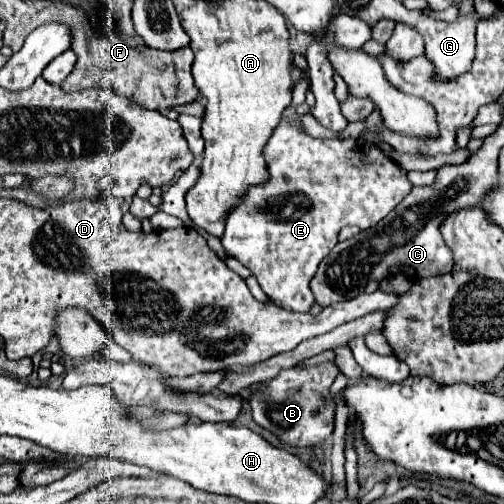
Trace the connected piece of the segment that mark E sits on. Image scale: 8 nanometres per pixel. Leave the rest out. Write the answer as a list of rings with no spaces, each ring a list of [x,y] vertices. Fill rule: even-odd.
[[[286,121],[280,123],[280,125],[276,127],[276,131],[272,133],[272,137],[268,139],[268,143],[266,143],[266,147],[264,147],[264,159],[266,159],[266,163],[268,163],[268,175],[270,175],[270,179],[264,181],[262,185],[252,185],[252,187],[242,195],[240,203],[238,203],[238,205],[228,213],[228,217],[226,217],[226,229],[224,229],[224,235],[222,235],[220,241],[222,241],[224,249],[226,249],[226,253],[228,253],[230,257],[236,257],[242,265],[246,265],[246,267],[252,271],[252,275],[258,279],[262,291],[264,291],[276,305],[280,305],[280,307],[284,307],[284,309],[290,309],[290,311],[308,311],[310,305],[314,303],[314,297],[312,297],[312,293],[310,293],[308,283],[310,283],[310,279],[314,277],[314,273],[316,273],[320,261],[322,261],[322,259],[334,249],[334,245],[338,243],[338,231],[340,231],[342,227],[346,227],[346,225],[356,225],[356,227],[360,227],[360,229],[370,229],[370,227],[374,227],[378,221],[382,221],[382,219],[406,197],[406,193],[410,193],[412,185],[410,185],[408,179],[406,179],[406,171],[404,171],[402,167],[398,167],[388,155],[384,155],[384,153],[378,149],[378,145],[368,143],[368,141],[362,141],[362,139],[314,139],[314,137],[308,137],[306,133],[302,133],[302,131],[298,129],[296,123],[286,123]]]

